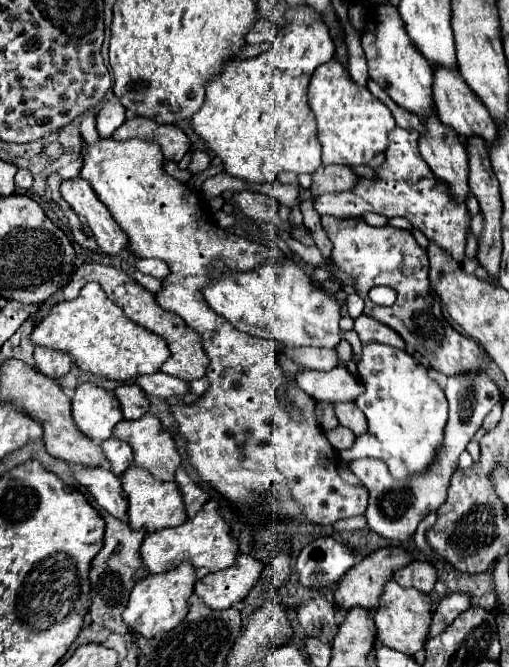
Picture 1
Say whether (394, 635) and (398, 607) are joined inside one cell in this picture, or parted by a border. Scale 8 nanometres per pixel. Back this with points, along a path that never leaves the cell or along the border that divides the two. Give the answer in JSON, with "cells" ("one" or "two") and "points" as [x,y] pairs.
{"cells":"one","points":[[397,621]]}

